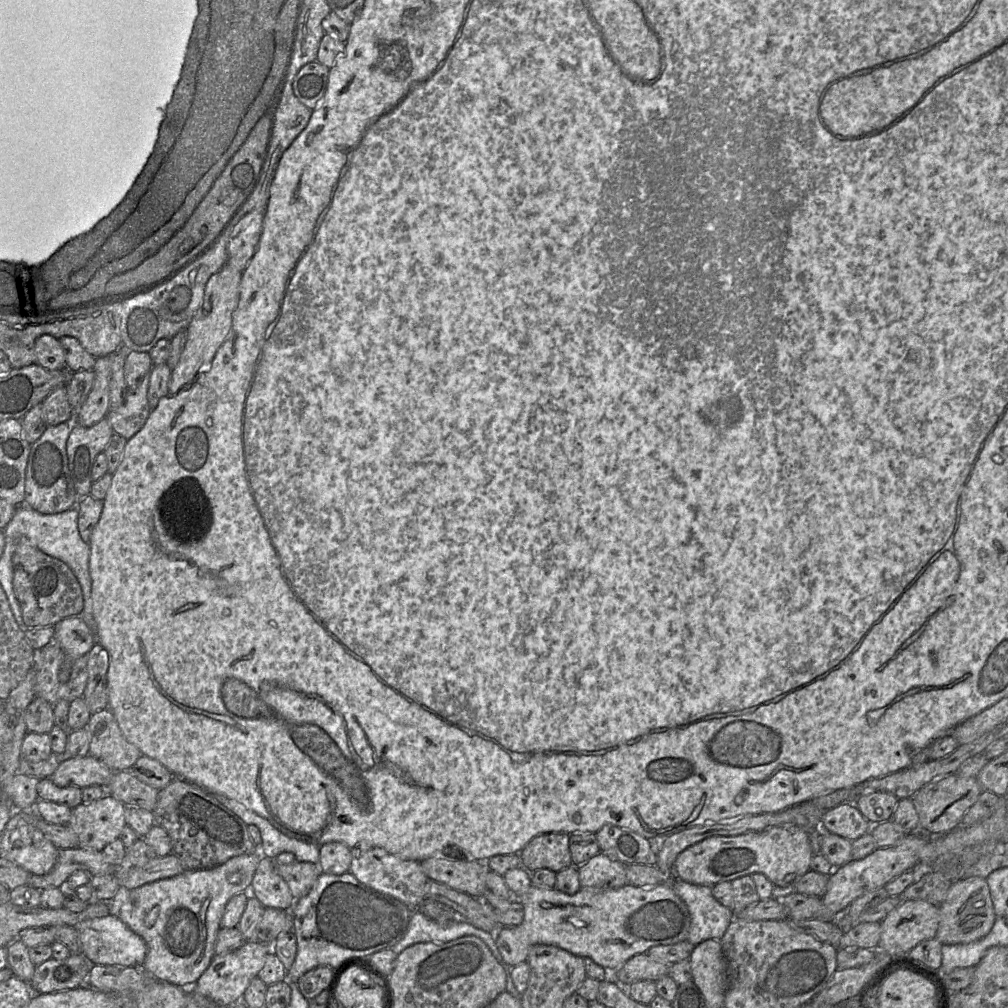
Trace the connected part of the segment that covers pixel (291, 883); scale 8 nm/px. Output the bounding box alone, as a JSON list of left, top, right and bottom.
[274,861,323,900]

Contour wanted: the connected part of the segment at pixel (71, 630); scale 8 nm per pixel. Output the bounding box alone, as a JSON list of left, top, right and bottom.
[53,616,96,682]

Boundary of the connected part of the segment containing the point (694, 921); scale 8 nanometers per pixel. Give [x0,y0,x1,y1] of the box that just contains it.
[668,876,735,946]

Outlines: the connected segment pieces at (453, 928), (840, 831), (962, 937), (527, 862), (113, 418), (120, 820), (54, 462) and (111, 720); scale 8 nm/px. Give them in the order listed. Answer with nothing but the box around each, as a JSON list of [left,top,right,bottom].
[[391,909,521,998],[821,803,871,842],[936,877,996,944],[519,834,571,873],[106,374,151,440],[67,794,126,851],[24,422,78,514],[85,709,142,772]]

